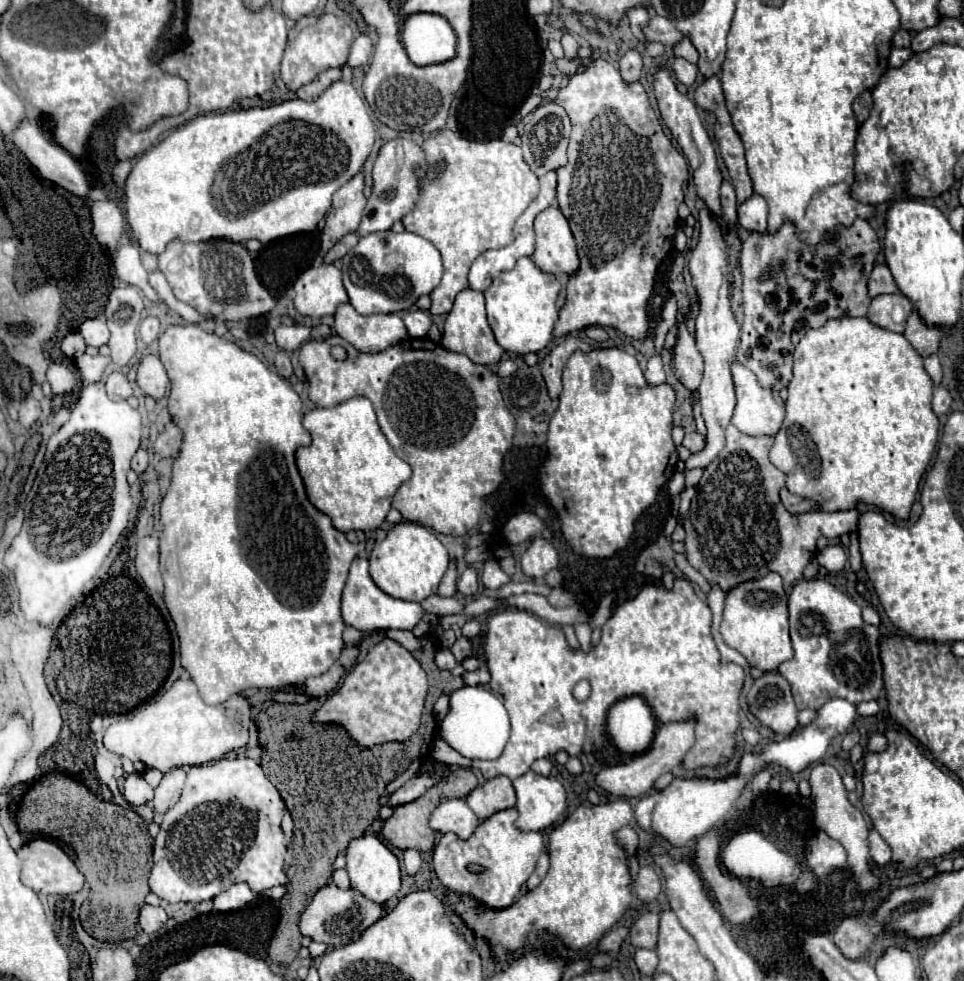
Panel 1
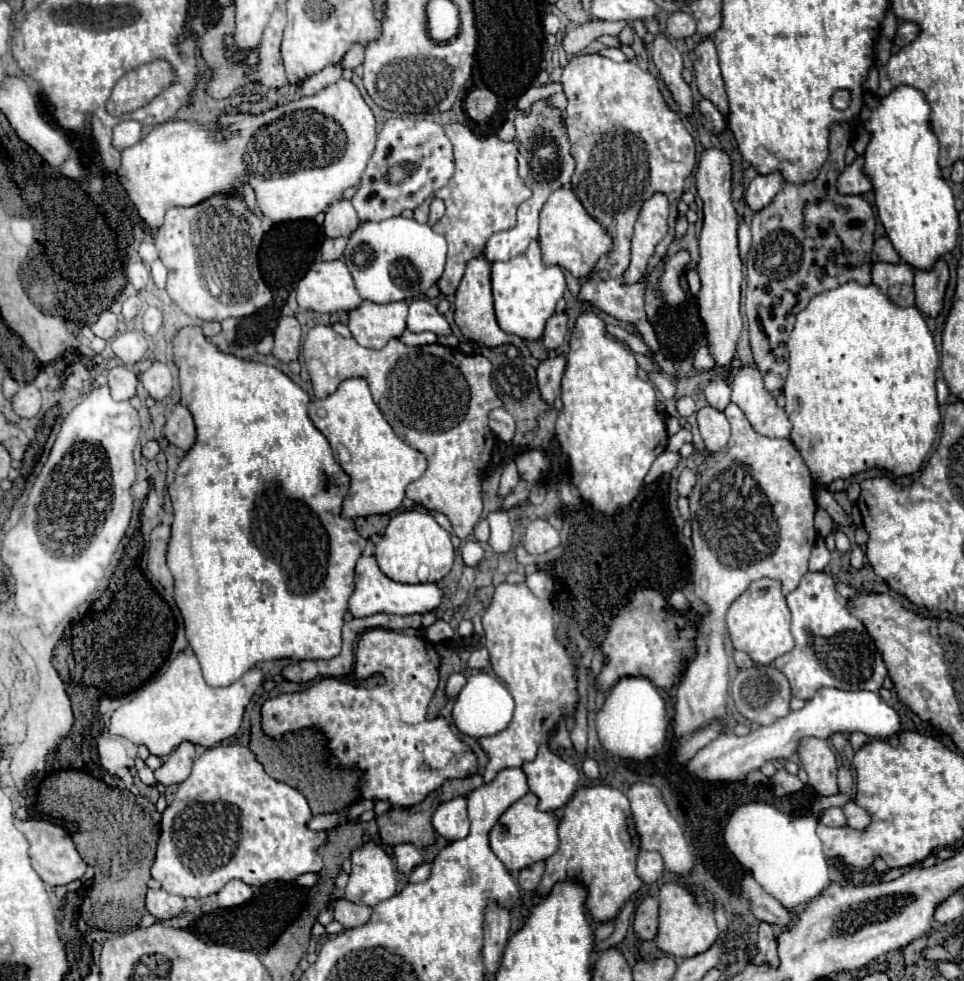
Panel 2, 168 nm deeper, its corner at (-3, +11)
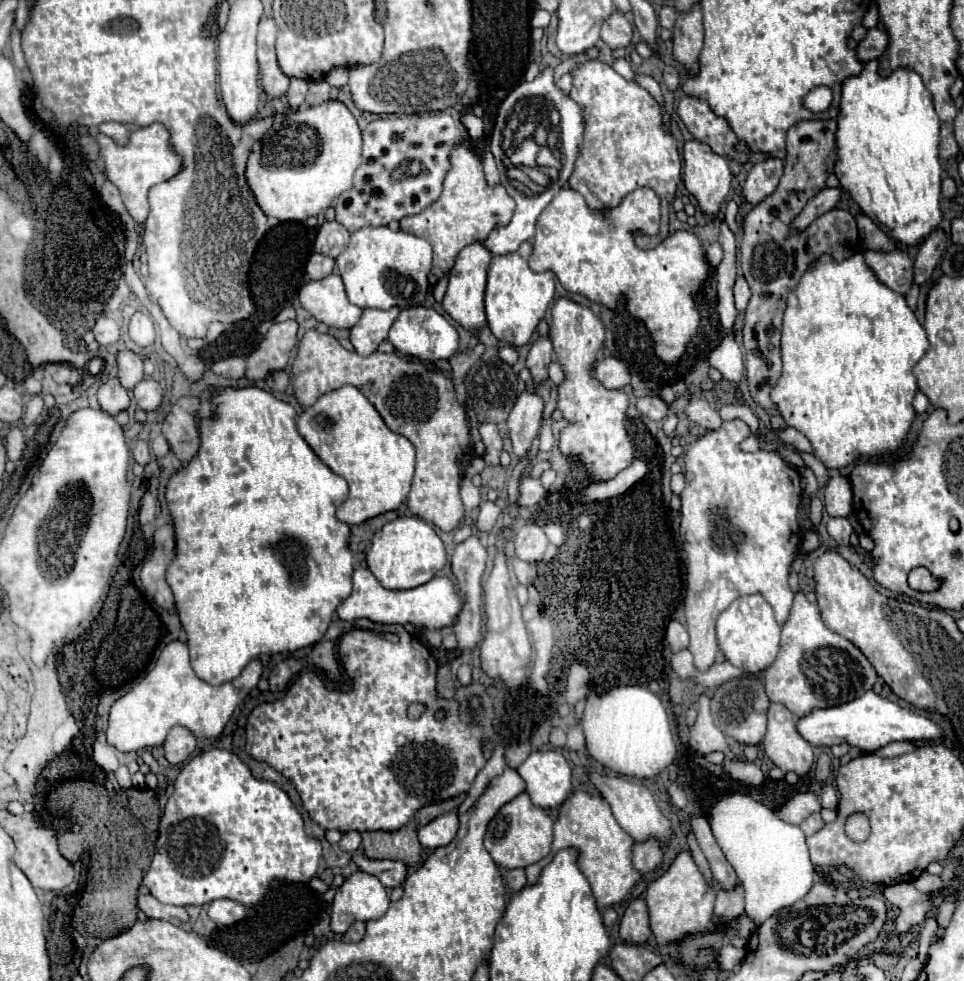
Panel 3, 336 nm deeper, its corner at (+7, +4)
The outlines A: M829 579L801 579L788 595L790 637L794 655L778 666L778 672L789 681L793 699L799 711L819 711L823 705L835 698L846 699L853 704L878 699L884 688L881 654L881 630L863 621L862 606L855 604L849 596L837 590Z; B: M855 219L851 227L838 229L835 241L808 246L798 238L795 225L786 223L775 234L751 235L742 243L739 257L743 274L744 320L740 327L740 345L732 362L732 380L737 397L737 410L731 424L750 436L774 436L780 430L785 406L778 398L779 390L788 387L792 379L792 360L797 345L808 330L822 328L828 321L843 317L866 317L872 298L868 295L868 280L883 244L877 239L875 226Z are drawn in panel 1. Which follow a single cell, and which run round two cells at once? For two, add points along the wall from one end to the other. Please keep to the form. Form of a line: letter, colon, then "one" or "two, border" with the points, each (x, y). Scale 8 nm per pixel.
A: one
B: two, border (735, 360), (746, 367), (762, 387), (771, 389), (776, 394)

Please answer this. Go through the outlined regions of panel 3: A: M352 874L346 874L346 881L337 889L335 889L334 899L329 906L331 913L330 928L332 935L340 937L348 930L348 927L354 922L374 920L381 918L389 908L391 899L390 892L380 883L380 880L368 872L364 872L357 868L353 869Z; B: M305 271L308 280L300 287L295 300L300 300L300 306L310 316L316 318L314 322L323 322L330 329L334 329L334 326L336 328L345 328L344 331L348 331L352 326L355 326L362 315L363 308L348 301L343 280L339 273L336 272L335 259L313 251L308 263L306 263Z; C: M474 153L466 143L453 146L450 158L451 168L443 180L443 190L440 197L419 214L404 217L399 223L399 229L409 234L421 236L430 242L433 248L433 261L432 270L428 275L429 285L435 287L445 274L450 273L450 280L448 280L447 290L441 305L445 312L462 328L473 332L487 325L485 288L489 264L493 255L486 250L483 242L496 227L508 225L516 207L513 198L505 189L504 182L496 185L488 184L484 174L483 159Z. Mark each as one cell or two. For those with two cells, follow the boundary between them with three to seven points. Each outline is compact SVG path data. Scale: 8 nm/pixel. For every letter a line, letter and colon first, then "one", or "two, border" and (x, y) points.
A: one
B: two, border (335, 272), (333, 271), (326, 276), (314, 280), (308, 279)
C: two, border (482, 243), (475, 241), (466, 245), (455, 257), (449, 272)

